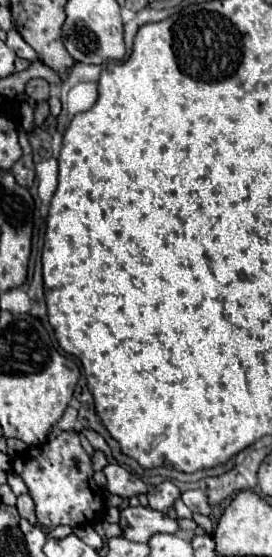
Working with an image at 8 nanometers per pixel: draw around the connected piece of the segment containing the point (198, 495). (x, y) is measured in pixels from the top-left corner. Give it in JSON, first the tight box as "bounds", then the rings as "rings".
{"bounds":[182,490,210,516],"rings":[[[186,490],[182,492],[182,502],[192,510],[192,512],[200,512],[210,516],[210,506],[208,506],[208,498],[202,490]]]}

